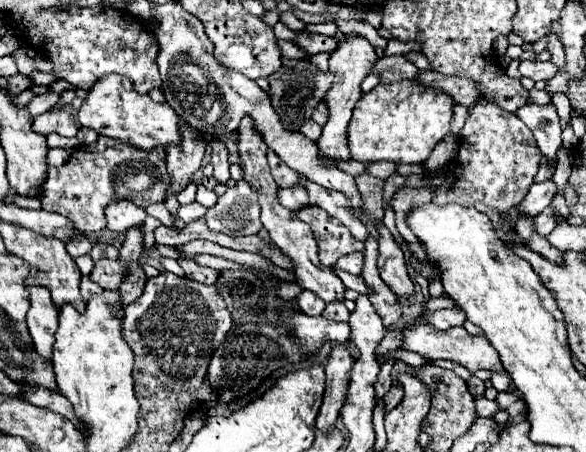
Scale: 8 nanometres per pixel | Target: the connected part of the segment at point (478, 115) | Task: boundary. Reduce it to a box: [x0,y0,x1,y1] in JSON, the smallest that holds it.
[433,99,541,213]

